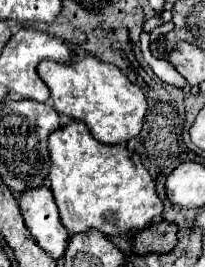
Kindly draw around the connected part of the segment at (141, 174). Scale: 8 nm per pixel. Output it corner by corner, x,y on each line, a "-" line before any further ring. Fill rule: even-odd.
69,120
65,126
57,128
55,134
49,134
47,146
51,154
47,180
61,214
61,222
69,230
69,234
87,232
89,228
95,228
107,236
113,236
117,232
127,232
133,228
141,230
149,226
151,220
163,212
163,204
155,192
153,178
141,164
139,154
129,150
125,144
101,144
91,136
85,124
77,120

